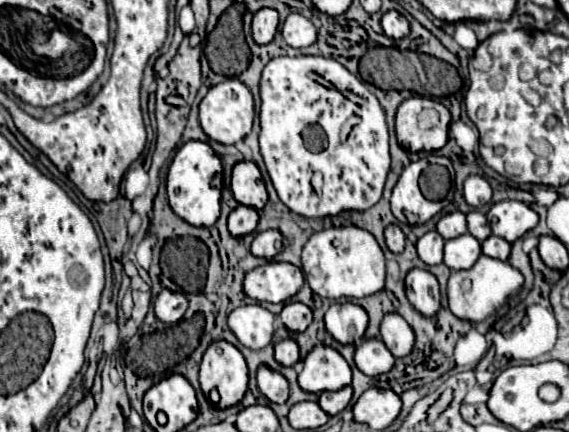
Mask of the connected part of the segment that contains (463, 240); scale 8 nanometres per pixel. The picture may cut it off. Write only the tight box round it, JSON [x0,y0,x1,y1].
[443,232,481,270]

